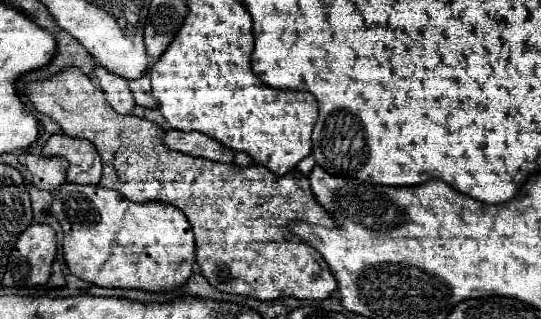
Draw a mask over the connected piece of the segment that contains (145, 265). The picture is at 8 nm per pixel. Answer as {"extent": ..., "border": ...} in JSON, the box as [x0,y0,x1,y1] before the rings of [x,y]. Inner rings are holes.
{"extent":[51,183,195,291],"border":[[[63,183],[55,191],[51,213],[63,227],[63,257],[73,275],[101,287],[169,291],[183,285],[195,263],[195,239],[185,215],[169,203],[133,203],[115,189]]]}

